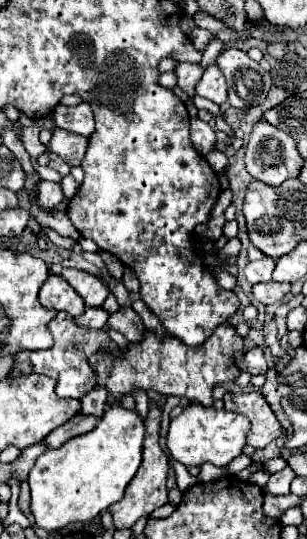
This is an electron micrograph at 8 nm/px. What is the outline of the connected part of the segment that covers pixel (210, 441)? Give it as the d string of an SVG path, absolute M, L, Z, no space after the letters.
M190 404L184 412L170 422L166 446L174 460L184 466L202 466L206 462L214 466L228 466L236 456L242 454L248 434L248 418L228 410L216 410L214 406L206 408L200 404Z

